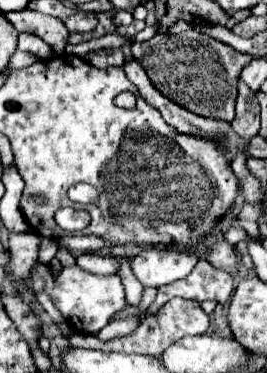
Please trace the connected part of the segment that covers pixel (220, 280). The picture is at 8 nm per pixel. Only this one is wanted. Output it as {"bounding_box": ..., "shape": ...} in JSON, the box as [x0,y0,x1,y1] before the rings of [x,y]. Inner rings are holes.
{"bounding_box":[155,261,235,309],"shape":[[[201,261],[197,263],[189,277],[179,279],[171,285],[159,287],[155,309],[167,303],[173,297],[185,297],[199,303],[203,301],[217,301],[225,303],[231,297],[231,291],[235,289],[233,279],[223,269],[215,269],[211,263]]]}

